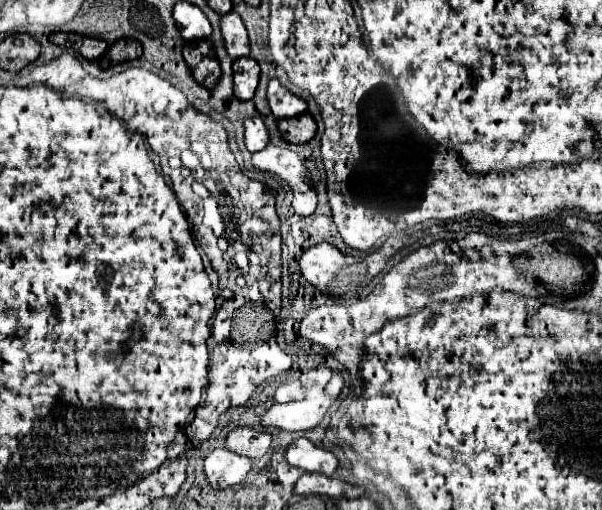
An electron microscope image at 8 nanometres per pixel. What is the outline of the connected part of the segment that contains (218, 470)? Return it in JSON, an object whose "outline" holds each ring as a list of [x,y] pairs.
{"outline":[[[214,449],[204,459],[204,475],[208,477],[208,483],[212,489],[228,489],[232,485],[238,485],[246,479],[252,463],[246,457],[234,455],[226,449]]]}

